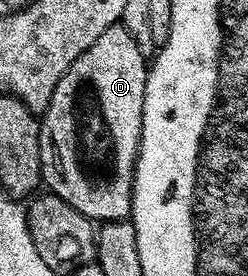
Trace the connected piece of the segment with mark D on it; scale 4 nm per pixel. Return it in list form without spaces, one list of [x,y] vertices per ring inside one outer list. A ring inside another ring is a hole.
[[[121,25],[104,29],[104,33],[100,33],[100,37],[96,37],[96,41],[92,41],[88,50],[80,57],[76,57],[76,61],[72,61],[72,65],[66,70],[64,77],[60,77],[60,81],[52,93],[52,101],[40,115],[40,126],[38,128],[40,133],[40,161],[42,162],[42,178],[45,186],[50,186],[47,188],[53,194],[59,195],[64,201],[68,201],[68,205],[72,205],[72,209],[80,209],[80,213],[84,213],[84,217],[97,221],[99,224],[116,223],[130,219],[130,206],[134,196],[134,166],[138,160],[138,146],[142,136],[142,110],[144,109],[147,70],[148,59],[141,55],[136,41],[132,39],[132,34],[129,33],[128,29]]]

